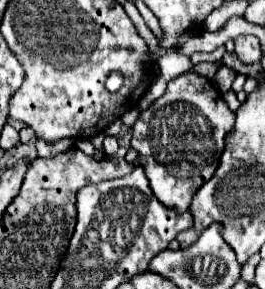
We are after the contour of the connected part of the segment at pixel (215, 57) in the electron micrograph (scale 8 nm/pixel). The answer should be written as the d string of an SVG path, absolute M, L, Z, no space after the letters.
M221 46L215 51L212 51L210 53L195 53L191 57L191 61L193 64L199 63L199 62L216 62L223 58L224 54L226 53L225 46Z

